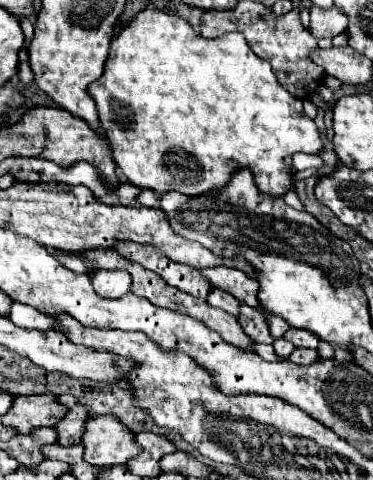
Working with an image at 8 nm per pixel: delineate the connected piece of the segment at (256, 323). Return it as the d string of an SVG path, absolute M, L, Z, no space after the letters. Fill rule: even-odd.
M242 304L238 322L240 322L242 330L244 330L252 340L256 340L256 342L266 342L266 344L272 344L272 342L274 342L274 338L272 338L270 332L268 332L268 326L266 326L266 316L264 316L260 310Z

